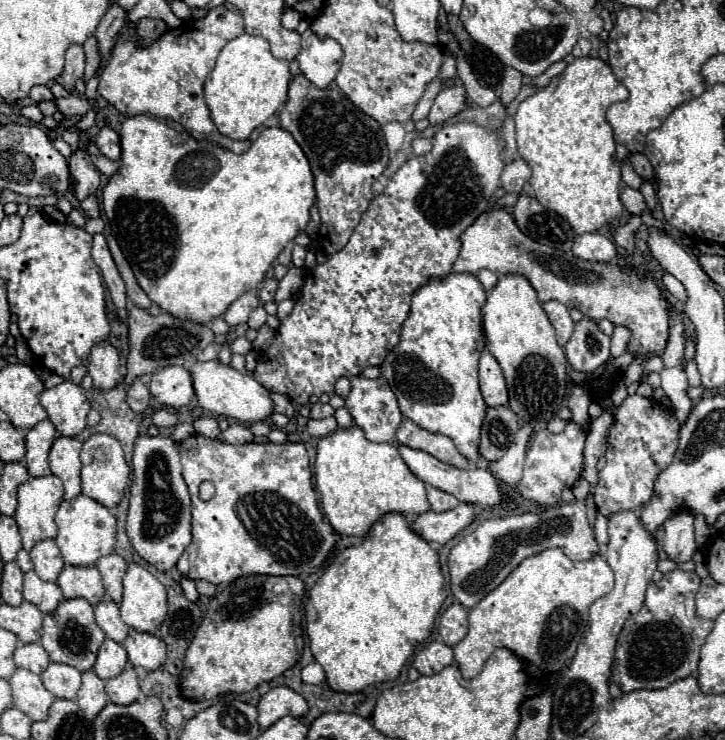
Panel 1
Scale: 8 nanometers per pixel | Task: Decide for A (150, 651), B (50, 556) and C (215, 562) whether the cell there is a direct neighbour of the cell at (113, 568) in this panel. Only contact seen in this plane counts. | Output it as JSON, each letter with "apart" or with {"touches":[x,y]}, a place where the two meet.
{"A":"apart","B":"apart","C":"apart"}

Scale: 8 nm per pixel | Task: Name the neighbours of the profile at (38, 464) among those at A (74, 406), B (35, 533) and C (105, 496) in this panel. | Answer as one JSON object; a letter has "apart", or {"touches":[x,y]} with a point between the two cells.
{"A":{"touches":[52,423]},"B":{"touches":[40,476]},"C":"apart"}

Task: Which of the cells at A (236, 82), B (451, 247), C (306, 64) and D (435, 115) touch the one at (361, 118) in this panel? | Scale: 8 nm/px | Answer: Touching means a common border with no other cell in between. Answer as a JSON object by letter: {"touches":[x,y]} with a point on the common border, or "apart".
{"A":{"touches":[286,98]},"B":{"touches":[352,230]},"C":{"touches":[313,83]},"D":"apart"}

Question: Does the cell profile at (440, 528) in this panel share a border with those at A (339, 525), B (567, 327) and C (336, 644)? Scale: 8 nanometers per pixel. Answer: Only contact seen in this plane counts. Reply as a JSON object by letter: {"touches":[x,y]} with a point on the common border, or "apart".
{"A":{"touches":[420,514]},"B":"apart","C":{"touches":[421,535]}}

